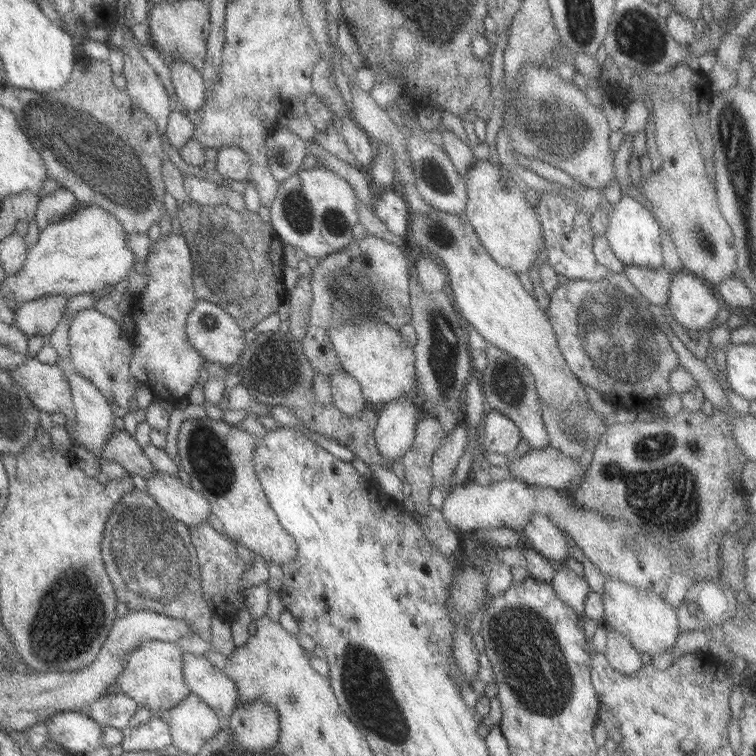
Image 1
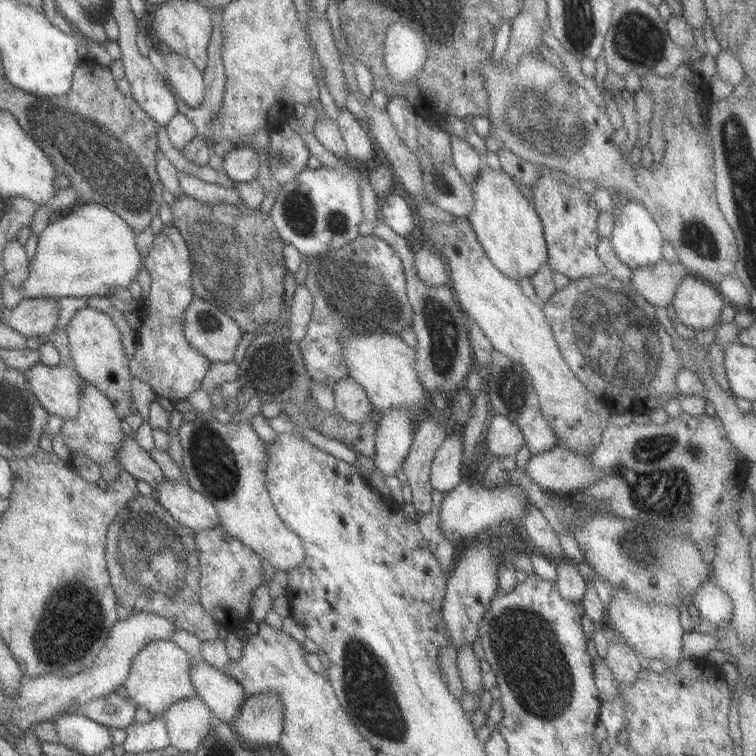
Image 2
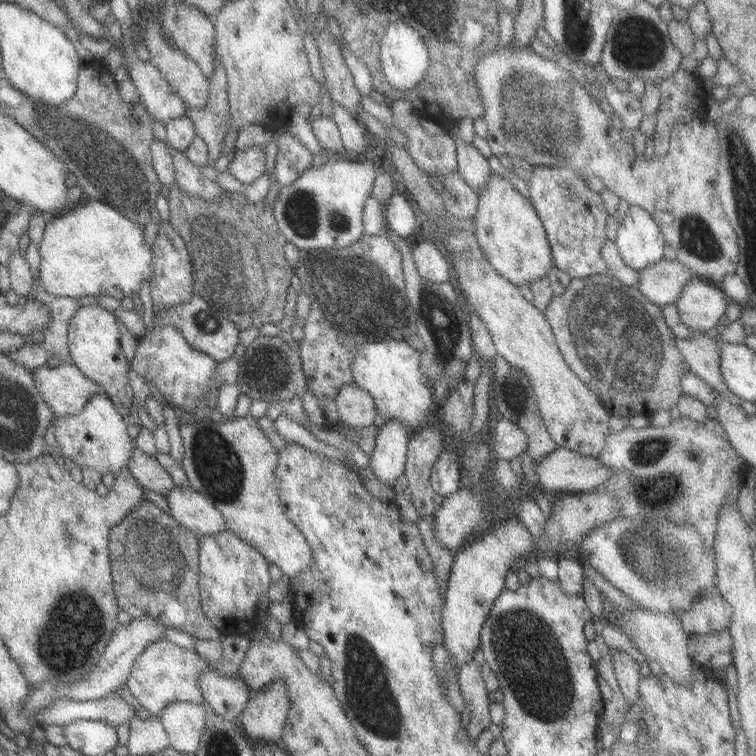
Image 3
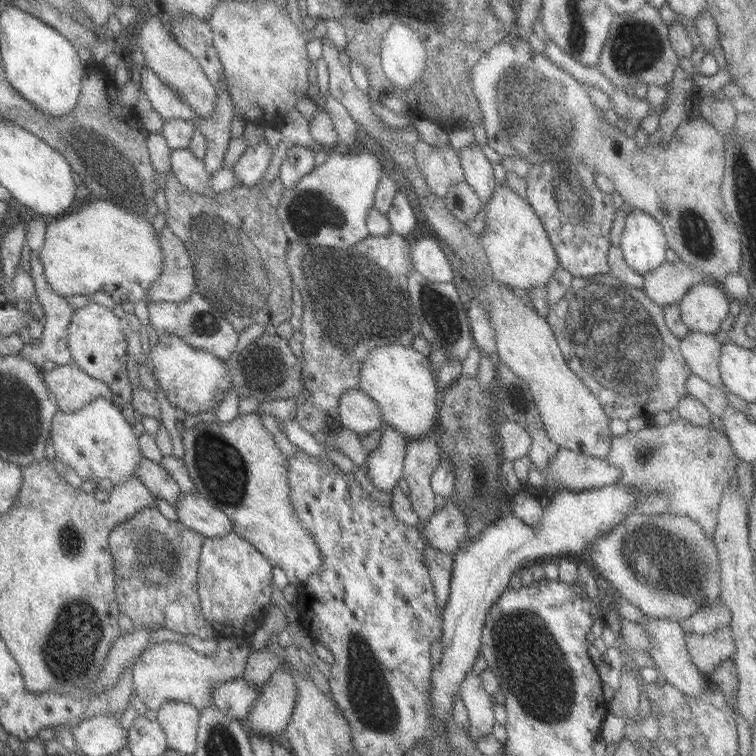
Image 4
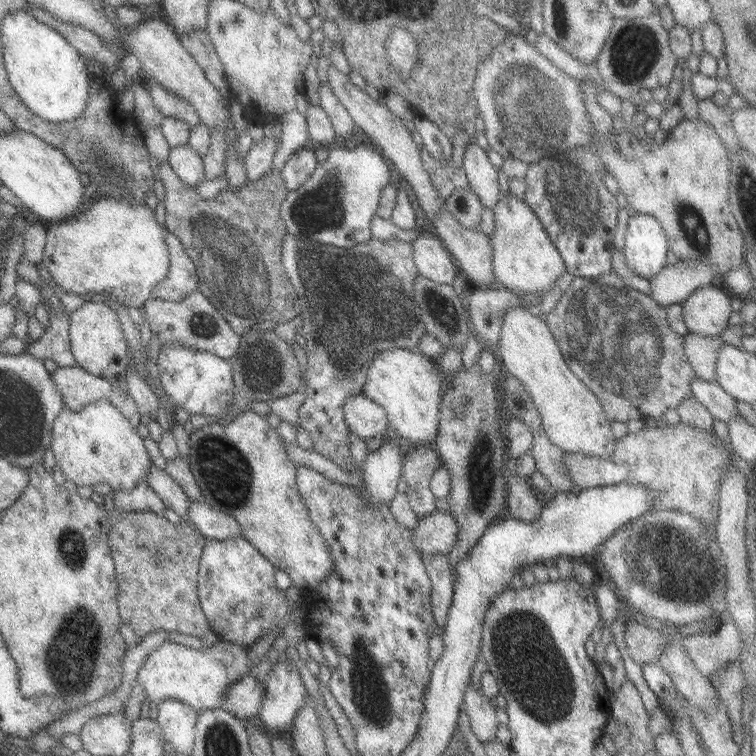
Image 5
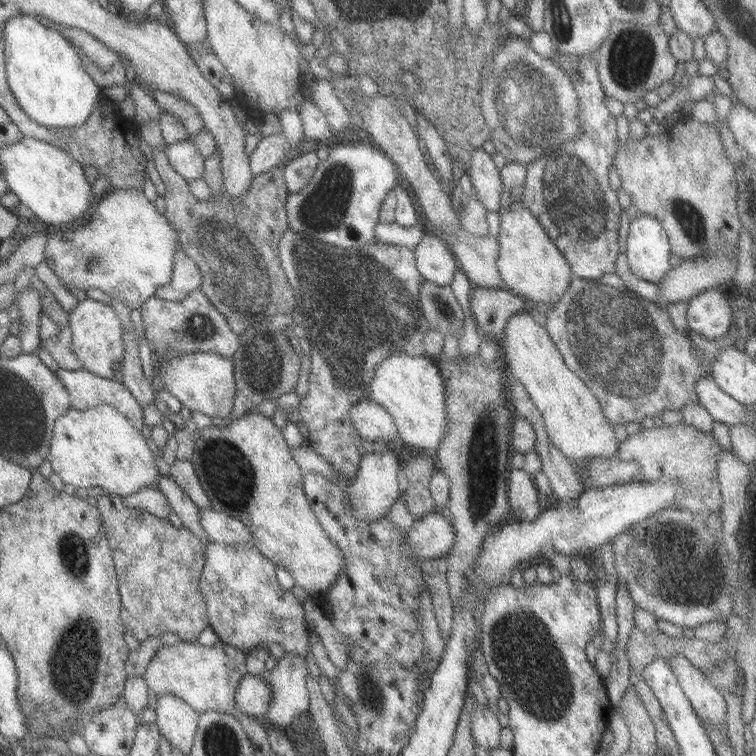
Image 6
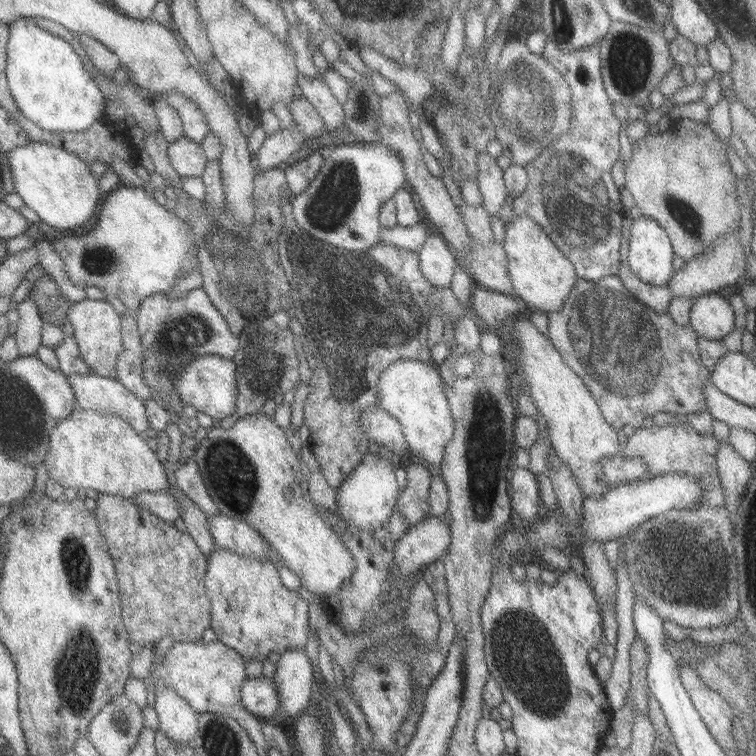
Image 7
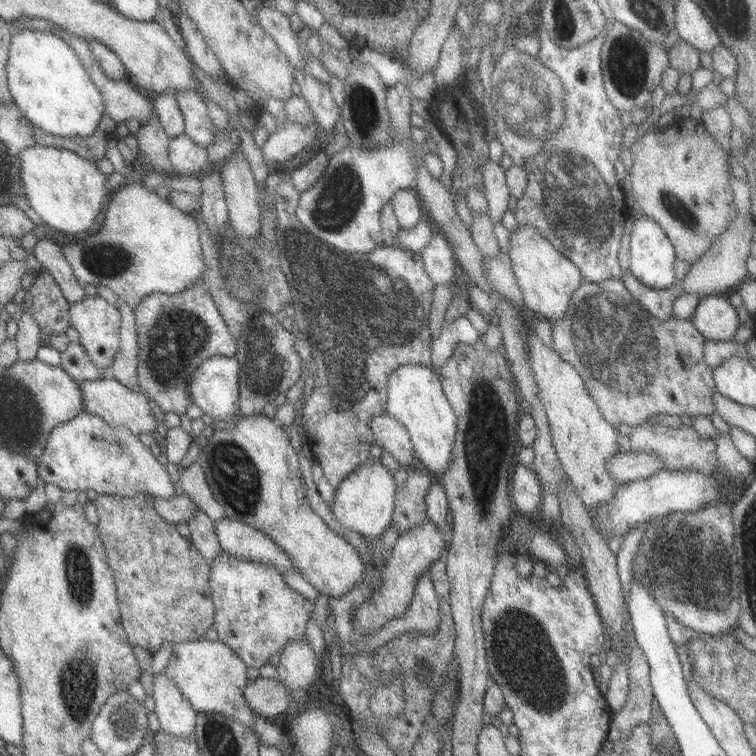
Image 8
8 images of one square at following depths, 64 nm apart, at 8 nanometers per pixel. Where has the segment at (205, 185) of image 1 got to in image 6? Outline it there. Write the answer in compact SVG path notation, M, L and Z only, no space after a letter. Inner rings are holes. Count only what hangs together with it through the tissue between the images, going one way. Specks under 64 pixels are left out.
M189 140L177 142L175 146L167 146L165 154L167 154L169 166L173 166L173 170L187 182L203 178L205 158L199 154L199 150Z

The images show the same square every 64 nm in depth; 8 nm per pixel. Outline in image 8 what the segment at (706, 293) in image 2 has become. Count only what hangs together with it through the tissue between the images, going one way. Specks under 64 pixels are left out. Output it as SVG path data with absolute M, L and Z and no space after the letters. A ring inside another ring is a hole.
M721 294L705 296L695 308L691 324L705 342L731 342L739 328L733 306Z

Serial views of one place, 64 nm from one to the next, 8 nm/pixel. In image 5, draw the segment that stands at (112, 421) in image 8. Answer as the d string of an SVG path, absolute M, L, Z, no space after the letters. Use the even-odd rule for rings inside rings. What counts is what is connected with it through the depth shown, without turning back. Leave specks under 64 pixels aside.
M57 368L53 374L49 374L49 378L57 386L57 392L67 412L79 412L87 404L105 400L135 428L139 426L141 414L135 410L133 400L127 394L121 396L119 388L105 382L103 378L85 374L85 370L81 368Z

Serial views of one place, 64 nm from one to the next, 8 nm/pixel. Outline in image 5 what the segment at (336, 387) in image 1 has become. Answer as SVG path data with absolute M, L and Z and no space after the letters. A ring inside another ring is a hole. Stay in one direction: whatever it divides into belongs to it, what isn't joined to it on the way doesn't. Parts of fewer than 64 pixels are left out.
M353 396L343 402L343 422L349 426L351 434L361 440L367 438L381 438L385 440L391 434L391 426L387 424L385 412L381 406L373 404L365 396Z

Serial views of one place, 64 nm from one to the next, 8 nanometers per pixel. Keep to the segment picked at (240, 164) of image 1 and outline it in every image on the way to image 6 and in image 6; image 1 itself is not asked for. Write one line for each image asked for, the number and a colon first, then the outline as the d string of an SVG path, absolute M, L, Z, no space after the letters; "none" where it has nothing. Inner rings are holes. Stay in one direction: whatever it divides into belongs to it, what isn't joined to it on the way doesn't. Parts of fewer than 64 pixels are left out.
2: M231 148L223 156L223 174L233 182L251 182L259 172L259 156L249 148Z
3: M263 148L237 150L227 170L241 184L253 184L257 178L265 174L263 172L265 170L265 150Z
4: M259 142L253 148L247 148L241 158L231 166L237 182L241 186L255 186L267 172L271 162L271 146L267 142Z
5: M261 138L257 144L249 148L249 152L243 158L243 168L247 174L247 180L253 182L267 174L273 164L273 156L277 150L277 140L275 138Z
6: M271 134L271 136L263 136L255 150L249 154L249 168L253 172L253 176L263 174L273 170L275 166L279 166L285 158L291 158L291 150L287 144L287 138L283 134Z

